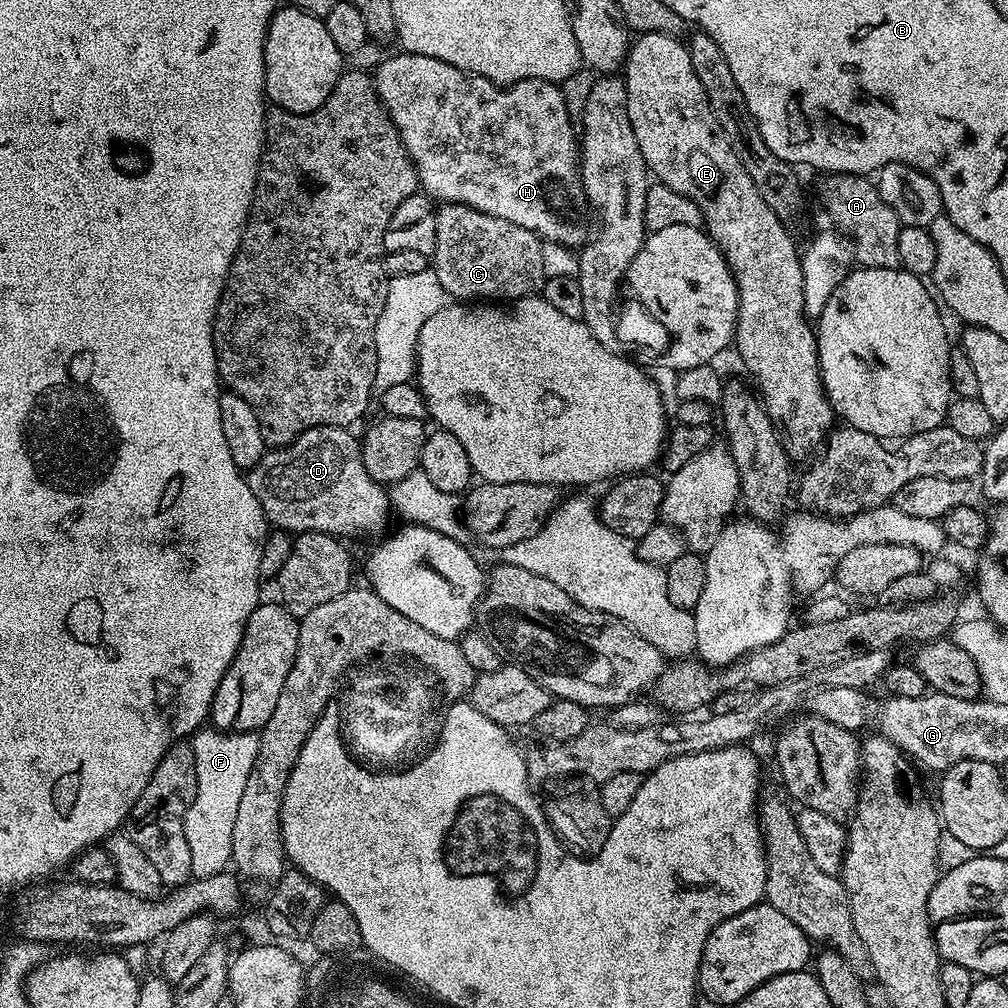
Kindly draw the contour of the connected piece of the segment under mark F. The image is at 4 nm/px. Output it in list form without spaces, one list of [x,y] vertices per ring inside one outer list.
[[[204,726],[191,737],[196,763],[196,793],[190,810],[184,815],[186,842],[190,842],[193,873],[213,876],[232,864],[234,817],[238,814],[238,801],[246,790],[246,778],[258,758],[260,738],[256,732],[233,732]]]

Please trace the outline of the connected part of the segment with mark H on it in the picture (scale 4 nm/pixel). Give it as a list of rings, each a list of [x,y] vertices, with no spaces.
[[[401,51],[399,55],[389,55],[374,69],[376,93],[381,102],[383,102],[384,109],[388,112],[388,117],[394,122],[394,126],[404,143],[404,148],[408,151],[408,157],[414,162],[419,187],[433,201],[470,206],[482,214],[490,214],[494,218],[502,218],[514,226],[530,230],[536,233],[541,241],[550,244],[563,244],[565,248],[573,250],[587,244],[590,239],[590,228],[588,232],[588,224],[584,221],[584,212],[587,213],[589,211],[589,206],[584,187],[580,181],[578,132],[577,129],[576,132],[572,129],[573,113],[569,109],[565,89],[559,83],[550,80],[523,80],[517,84],[497,86],[486,78],[458,70],[438,58],[426,58],[425,56],[405,51]]]

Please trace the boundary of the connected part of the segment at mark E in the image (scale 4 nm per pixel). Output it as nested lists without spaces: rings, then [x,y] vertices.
[[[657,32],[637,35],[628,49],[622,79],[630,126],[634,126],[634,138],[638,138],[638,150],[642,150],[649,173],[659,183],[670,186],[670,190],[678,190],[678,194],[690,198],[690,202],[702,210],[703,227],[719,246],[732,277],[736,279],[740,297],[734,349],[740,355],[745,370],[756,379],[754,388],[764,411],[780,433],[788,459],[793,462],[807,461],[833,431],[834,413],[824,392],[824,384],[820,381],[816,334],[804,310],[801,249],[796,249],[791,234],[784,229],[785,221],[773,208],[766,206],[762,194],[758,194],[758,186],[754,186],[750,174],[746,174],[738,154],[710,110],[708,95],[706,90],[702,90],[702,82],[698,82],[698,74],[694,74],[687,47],[677,37]]]

